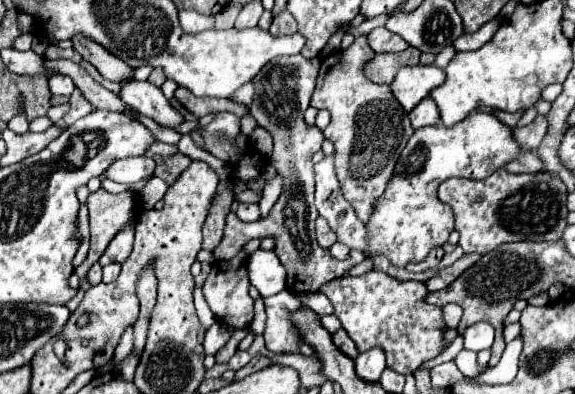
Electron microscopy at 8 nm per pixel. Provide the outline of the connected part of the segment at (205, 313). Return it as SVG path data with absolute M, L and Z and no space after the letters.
M197 286L194 288L193 299L199 321L200 323L202 323L202 326L207 330L216 322L216 317L205 301L202 288Z

